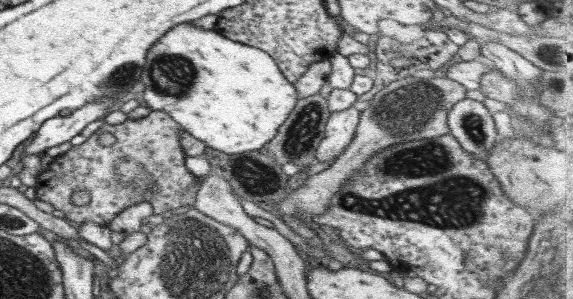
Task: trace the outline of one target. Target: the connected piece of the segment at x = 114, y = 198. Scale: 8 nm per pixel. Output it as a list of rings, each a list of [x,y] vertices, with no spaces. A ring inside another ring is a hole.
[[[150,111],[143,118],[126,119],[116,125],[104,122],[99,132],[92,133],[82,144],[72,145],[68,151],[52,159],[49,167],[36,179],[36,199],[46,202],[54,208],[55,213],[79,225],[81,222],[108,225],[114,216],[136,201],[149,201],[154,214],[162,214],[166,210],[174,210],[185,204],[190,209],[199,184],[196,182],[197,177],[190,174],[184,164],[185,155],[178,137],[180,128],[178,123],[162,111]],[[79,190],[86,190],[88,193],[89,201],[86,204],[75,205],[71,201],[72,194]]]

